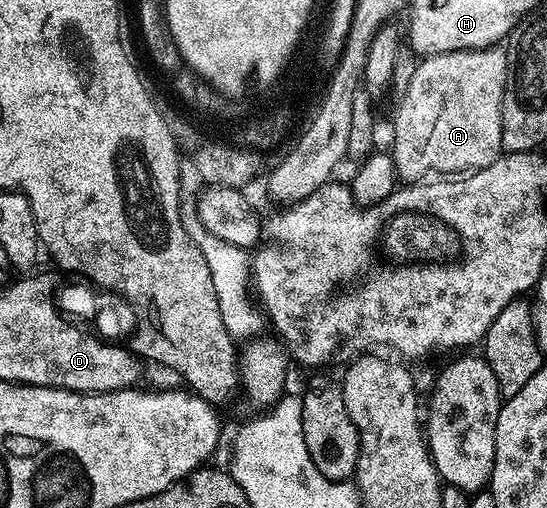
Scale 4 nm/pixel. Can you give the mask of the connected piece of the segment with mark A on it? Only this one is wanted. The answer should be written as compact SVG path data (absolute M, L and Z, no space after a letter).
M499 44L487 49L463 49L425 57L417 64L404 97L399 98L396 122L392 125L390 152L401 182L416 183L427 178L431 169L457 169L457 174L485 169L494 163L502 150L502 99L506 87L507 48Z

